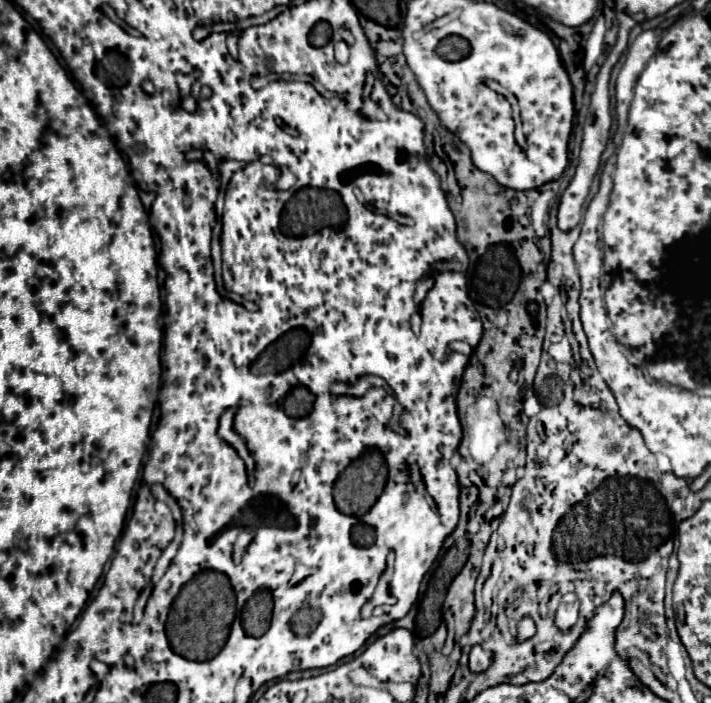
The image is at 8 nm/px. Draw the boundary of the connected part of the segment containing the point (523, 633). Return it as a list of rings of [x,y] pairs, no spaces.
[[[524,617],[517,626],[517,639],[519,642],[526,641],[532,637],[532,622],[530,617]]]

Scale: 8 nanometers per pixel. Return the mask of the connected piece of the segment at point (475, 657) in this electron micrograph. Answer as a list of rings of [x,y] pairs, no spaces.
[[[473,646],[471,654],[469,654],[469,668],[473,672],[483,672],[483,670],[487,670],[489,664],[491,664],[491,654],[487,650],[483,650],[481,646]]]

